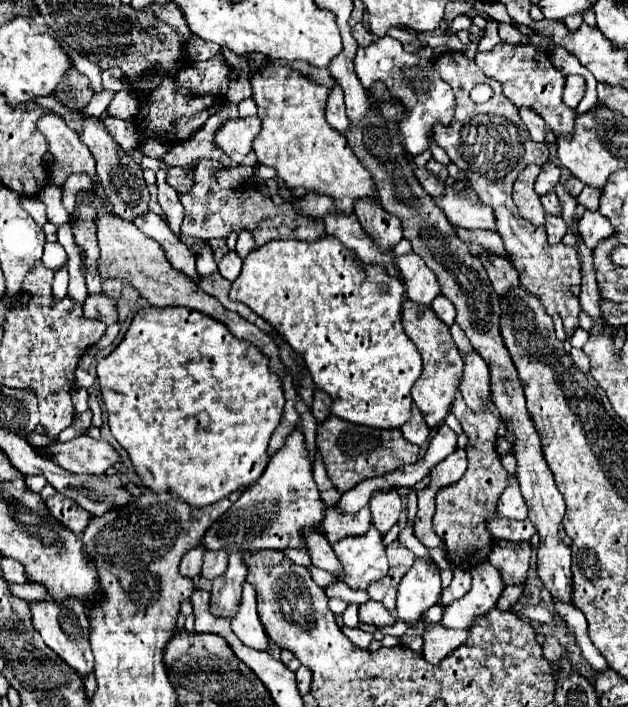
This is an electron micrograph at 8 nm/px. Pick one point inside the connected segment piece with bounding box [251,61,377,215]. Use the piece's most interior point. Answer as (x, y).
(295, 139)

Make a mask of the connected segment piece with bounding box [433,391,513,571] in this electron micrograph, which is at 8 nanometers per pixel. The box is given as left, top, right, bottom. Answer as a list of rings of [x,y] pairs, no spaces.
[[[457,391],[451,413],[459,419],[463,431],[469,435],[469,467],[463,479],[459,479],[459,483],[453,483],[451,487],[443,487],[437,491],[437,511],[433,517],[433,529],[445,545],[445,553],[451,565],[463,571],[471,571],[479,563],[487,561],[489,553],[493,551],[497,539],[493,539],[493,535],[489,533],[487,521],[497,517],[497,501],[501,493],[507,489],[513,475],[505,471],[505,467],[501,465],[501,457],[495,449],[495,435],[500,422],[500,414],[495,405],[488,405],[481,413],[473,413],[465,404],[460,391]]]

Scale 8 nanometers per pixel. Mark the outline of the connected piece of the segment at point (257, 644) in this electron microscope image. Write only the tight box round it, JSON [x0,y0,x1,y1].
[231,583,271,651]

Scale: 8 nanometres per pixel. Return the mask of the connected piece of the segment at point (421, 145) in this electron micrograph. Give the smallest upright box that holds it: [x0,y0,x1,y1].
[355,37,455,155]

